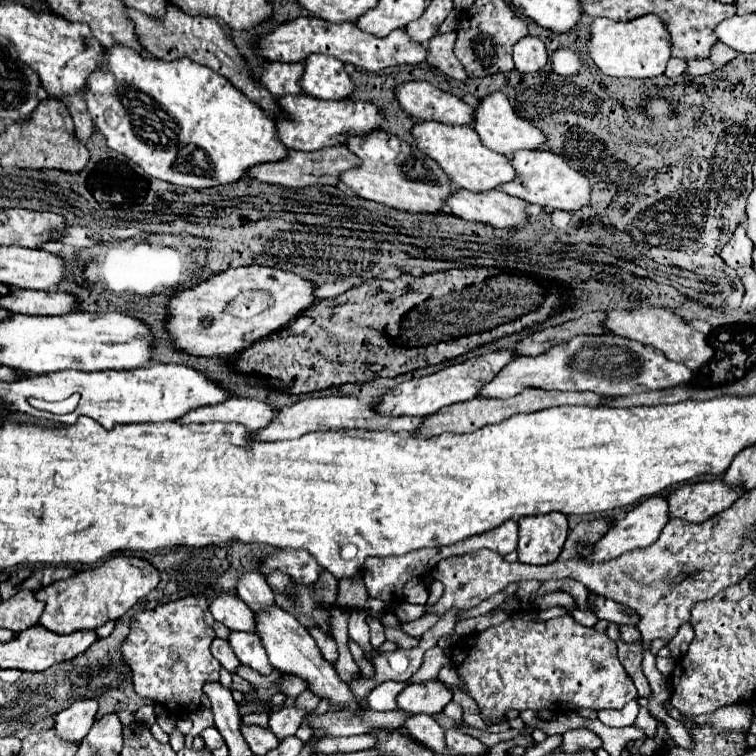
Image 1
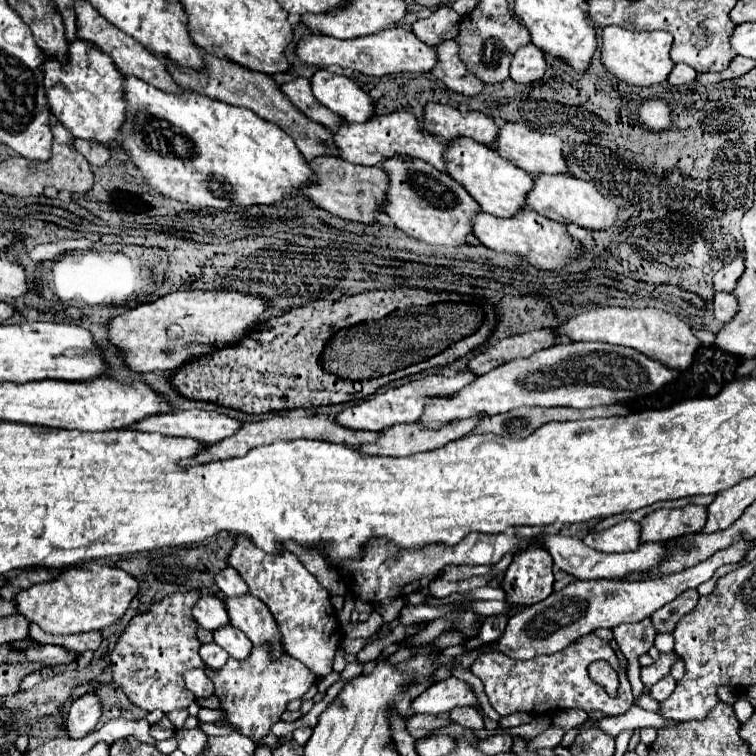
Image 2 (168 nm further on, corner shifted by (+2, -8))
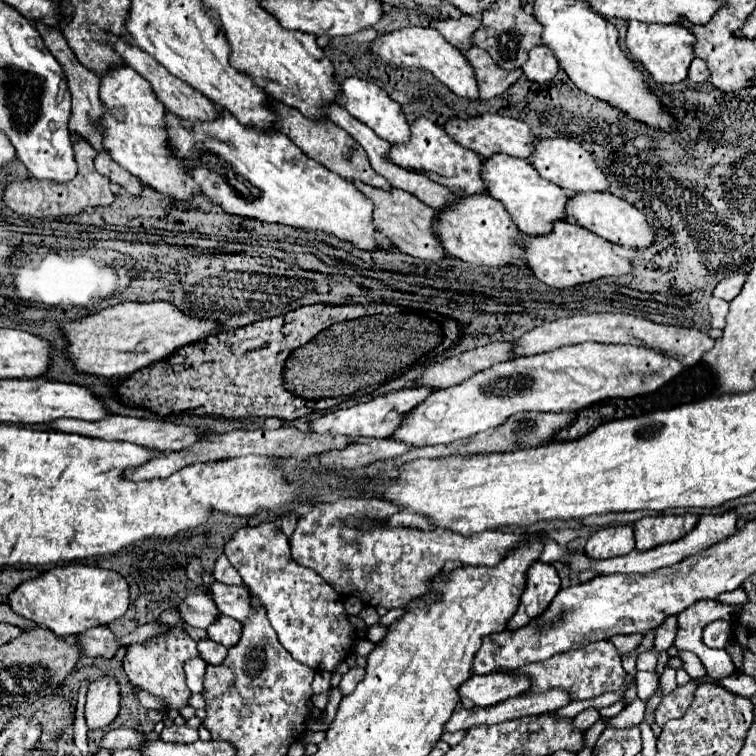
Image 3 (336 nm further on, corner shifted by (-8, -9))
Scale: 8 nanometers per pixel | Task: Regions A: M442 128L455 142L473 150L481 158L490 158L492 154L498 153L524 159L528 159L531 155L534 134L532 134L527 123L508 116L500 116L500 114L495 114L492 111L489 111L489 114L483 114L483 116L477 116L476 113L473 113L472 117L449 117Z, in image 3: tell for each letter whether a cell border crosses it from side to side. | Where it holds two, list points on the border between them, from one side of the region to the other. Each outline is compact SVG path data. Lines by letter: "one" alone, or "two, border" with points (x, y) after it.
A: one

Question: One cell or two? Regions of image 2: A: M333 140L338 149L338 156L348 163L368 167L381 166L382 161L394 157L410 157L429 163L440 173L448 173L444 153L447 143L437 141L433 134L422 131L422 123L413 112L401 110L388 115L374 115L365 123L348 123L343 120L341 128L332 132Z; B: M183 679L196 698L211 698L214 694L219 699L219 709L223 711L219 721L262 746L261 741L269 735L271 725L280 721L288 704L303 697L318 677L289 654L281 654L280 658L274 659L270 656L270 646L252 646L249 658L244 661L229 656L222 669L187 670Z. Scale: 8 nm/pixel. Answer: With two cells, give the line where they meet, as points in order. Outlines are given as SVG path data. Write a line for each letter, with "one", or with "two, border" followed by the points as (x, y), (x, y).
A: one
B: two, border (205, 668), (204, 672), (213, 685), (214, 693)

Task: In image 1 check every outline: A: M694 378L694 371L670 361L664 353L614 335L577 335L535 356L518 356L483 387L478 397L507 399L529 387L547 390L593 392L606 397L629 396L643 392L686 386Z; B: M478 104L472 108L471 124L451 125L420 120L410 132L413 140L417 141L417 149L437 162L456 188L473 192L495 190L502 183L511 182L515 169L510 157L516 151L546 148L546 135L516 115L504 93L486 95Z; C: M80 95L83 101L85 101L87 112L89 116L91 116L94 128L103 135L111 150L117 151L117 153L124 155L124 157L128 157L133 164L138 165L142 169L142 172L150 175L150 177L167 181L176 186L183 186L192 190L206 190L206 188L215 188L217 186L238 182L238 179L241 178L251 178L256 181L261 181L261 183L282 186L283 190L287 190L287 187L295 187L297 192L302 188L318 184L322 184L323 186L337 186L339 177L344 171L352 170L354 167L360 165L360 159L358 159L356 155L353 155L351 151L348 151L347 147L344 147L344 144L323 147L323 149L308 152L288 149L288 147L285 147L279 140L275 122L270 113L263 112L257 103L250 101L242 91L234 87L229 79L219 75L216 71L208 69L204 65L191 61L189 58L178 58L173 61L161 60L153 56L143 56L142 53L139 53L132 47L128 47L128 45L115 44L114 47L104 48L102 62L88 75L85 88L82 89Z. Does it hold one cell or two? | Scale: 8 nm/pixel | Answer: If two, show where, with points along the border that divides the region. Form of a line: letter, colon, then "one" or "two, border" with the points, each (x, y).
A: one
B: two, border (471, 124), (470, 126), (488, 148), (505, 154), (509, 158)
C: two, border (288, 149), (286, 155), (279, 160), (259, 162), (250, 166), (245, 171), (246, 177)

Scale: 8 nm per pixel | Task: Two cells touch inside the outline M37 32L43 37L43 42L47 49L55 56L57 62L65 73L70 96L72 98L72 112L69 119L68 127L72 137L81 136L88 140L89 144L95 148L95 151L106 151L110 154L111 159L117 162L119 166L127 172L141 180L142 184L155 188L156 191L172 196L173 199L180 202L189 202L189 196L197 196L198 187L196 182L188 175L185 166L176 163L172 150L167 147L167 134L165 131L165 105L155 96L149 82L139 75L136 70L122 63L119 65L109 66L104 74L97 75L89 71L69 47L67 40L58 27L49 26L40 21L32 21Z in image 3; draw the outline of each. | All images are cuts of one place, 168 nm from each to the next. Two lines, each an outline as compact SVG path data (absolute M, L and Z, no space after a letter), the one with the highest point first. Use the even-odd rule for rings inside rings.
M34 20L32 23L37 32L43 37L43 42L47 45L47 49L55 56L57 62L59 62L62 67L63 73L65 73L72 98L72 112L68 123L70 135L72 135L72 137L81 136L85 138L85 140L88 140L89 144L95 148L95 151L104 151L102 148L102 133L100 133L97 127L92 127L92 121L104 113L104 104L100 103L99 97L100 75L89 71L79 62L58 27L49 26L44 24L44 22Z
M124 63L112 65L104 71L104 74L100 74L99 97L100 103L104 104L104 113L92 121L92 127L97 127L102 133L102 148L110 154L111 159L139 178L142 184L155 188L161 194L172 196L176 201L189 202L187 199L189 196L193 194L197 196L196 182L188 175L185 166L176 163L172 150L167 147L165 105L155 96L149 82Z

